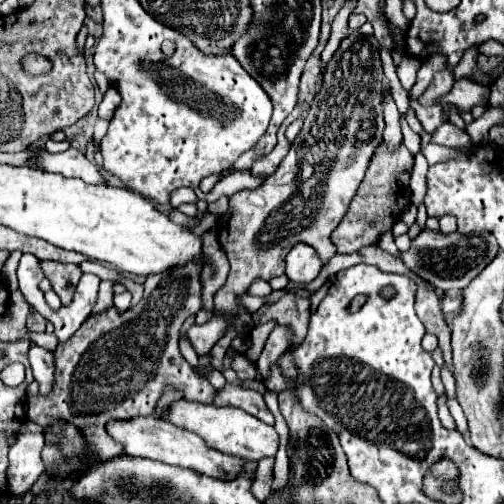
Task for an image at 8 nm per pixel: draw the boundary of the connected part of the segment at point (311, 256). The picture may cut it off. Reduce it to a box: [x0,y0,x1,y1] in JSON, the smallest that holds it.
[286,245,322,283]

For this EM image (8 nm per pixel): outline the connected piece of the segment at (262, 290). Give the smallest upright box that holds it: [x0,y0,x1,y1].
[248,279,272,297]

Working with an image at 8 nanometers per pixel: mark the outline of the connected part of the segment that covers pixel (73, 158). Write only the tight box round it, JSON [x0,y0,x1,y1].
[30,147,106,183]

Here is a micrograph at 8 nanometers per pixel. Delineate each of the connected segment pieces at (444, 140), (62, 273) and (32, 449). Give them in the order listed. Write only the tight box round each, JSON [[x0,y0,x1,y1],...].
[[432,123,472,149],[42,261,82,305],[8,423,44,497]]

